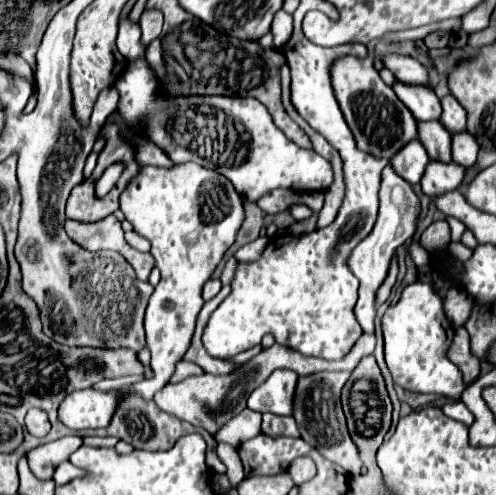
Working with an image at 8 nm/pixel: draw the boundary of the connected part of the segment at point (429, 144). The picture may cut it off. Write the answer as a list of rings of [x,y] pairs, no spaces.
[[[429,122],[429,124],[417,124],[417,136],[419,142],[429,152],[431,160],[451,162],[451,134],[441,122]]]

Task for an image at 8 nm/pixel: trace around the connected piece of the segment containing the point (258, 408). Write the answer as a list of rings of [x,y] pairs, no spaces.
[[[281,368],[275,370],[267,382],[251,392],[247,398],[247,408],[255,412],[271,412],[279,416],[289,416],[293,410],[293,394],[295,394],[297,374],[293,370]]]

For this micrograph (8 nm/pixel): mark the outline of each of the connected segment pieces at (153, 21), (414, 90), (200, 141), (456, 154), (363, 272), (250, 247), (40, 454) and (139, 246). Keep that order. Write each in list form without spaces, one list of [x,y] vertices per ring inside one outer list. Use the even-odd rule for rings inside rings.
[[[145,10],[141,14],[141,44],[149,46],[149,42],[161,34],[161,26],[163,26],[161,12]]]
[[[399,80],[393,84],[393,90],[397,98],[411,110],[411,114],[417,120],[439,120],[441,118],[441,104],[439,98],[435,96],[433,88],[421,88],[411,86],[411,84],[401,84]]]
[[[145,56],[129,62],[127,70],[121,72],[121,76],[115,80],[115,88],[119,90],[119,104],[117,112],[121,118],[131,124],[149,124],[149,140],[159,146],[173,164],[181,162],[195,162],[199,166],[217,170],[219,174],[227,176],[235,190],[249,202],[257,202],[263,194],[275,190],[275,188],[293,188],[297,194],[305,192],[323,192],[333,182],[331,164],[315,154],[313,150],[299,148],[295,142],[291,142],[275,124],[267,108],[255,100],[255,98],[241,98],[241,96],[177,96],[177,100],[161,100],[157,96],[159,80],[153,76],[153,70],[147,66]]]
[[[457,132],[453,134],[453,160],[465,168],[473,166],[477,162],[479,146],[475,138],[469,132]]]
[[[385,166],[381,172],[381,188],[379,188],[379,216],[365,240],[361,240],[355,248],[353,254],[349,254],[349,270],[359,278],[359,300],[355,306],[355,316],[357,322],[361,324],[363,332],[373,332],[373,318],[375,318],[375,292],[381,286],[381,282],[387,276],[389,262],[395,254],[395,250],[409,240],[415,230],[417,230],[417,218],[421,214],[419,198],[413,192],[413,188],[391,168]]]
[[[261,236],[261,238],[257,238],[255,242],[245,244],[243,248],[239,248],[237,254],[235,254],[235,258],[241,260],[241,262],[253,262],[253,260],[257,260],[257,258],[261,256],[261,252],[263,252],[265,246],[267,246],[267,242],[269,242],[269,238],[267,238],[267,236]]]
[[[65,436],[65,438],[59,438],[55,442],[41,444],[41,446],[33,448],[27,454],[31,472],[35,476],[41,476],[41,478],[51,478],[53,470],[63,460],[67,460],[71,456],[71,452],[75,452],[81,444],[83,444],[83,440],[79,436]]]
[[[135,231],[125,232],[125,239],[130,246],[141,252],[149,252],[150,242]]]

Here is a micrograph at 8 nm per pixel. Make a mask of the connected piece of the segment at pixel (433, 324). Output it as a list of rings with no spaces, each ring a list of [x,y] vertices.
[[[421,280],[409,284],[403,290],[399,302],[395,306],[389,306],[387,312],[383,314],[381,328],[385,338],[385,362],[391,370],[395,384],[411,392],[441,394],[441,396],[453,398],[441,410],[449,418],[471,426],[473,414],[465,408],[463,402],[459,402],[459,396],[465,388],[463,376],[455,368],[455,364],[447,358],[447,350],[453,338],[453,328],[443,312],[441,294],[431,284]]]

